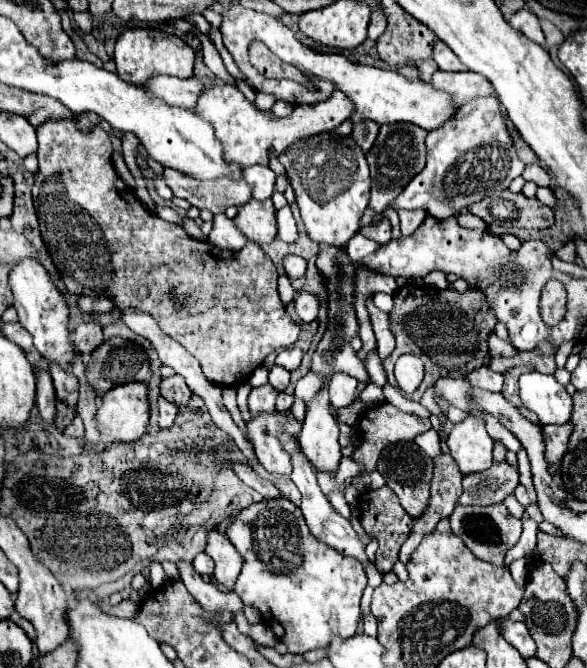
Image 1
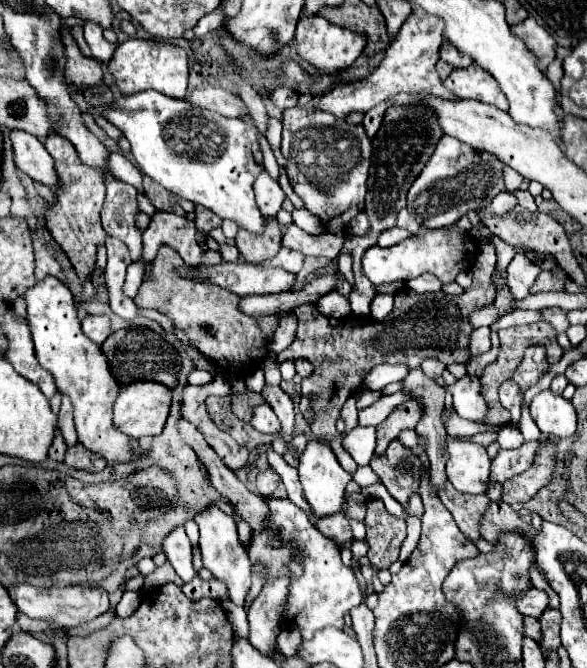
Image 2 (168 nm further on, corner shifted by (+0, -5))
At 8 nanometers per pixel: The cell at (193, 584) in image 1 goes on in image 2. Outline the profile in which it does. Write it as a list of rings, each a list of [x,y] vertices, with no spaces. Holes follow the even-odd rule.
[[[175,528],[167,538],[165,538],[165,544],[163,544],[163,552],[167,556],[167,560],[171,562],[171,566],[175,568],[177,576],[183,580],[183,582],[191,582],[197,572],[191,564],[193,560],[193,552],[191,552],[191,542],[185,534],[185,528]]]

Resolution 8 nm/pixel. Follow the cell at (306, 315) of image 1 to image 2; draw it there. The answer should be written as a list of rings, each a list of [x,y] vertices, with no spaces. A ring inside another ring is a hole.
[[[335,290],[317,300],[317,310],[319,310],[319,314],[323,314],[327,318],[337,318],[337,320],[343,320],[345,316],[351,314],[349,300]]]

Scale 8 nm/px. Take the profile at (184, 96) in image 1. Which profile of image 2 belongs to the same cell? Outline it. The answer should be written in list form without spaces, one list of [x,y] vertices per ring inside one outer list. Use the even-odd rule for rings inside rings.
[[[197,88],[185,100],[197,108],[213,110],[227,118],[239,118],[243,110],[243,102],[239,100],[239,96],[223,88]]]

